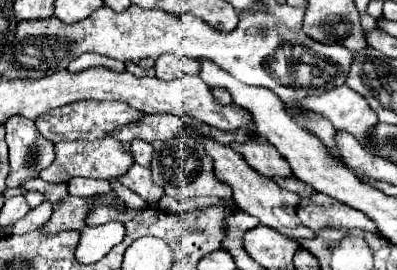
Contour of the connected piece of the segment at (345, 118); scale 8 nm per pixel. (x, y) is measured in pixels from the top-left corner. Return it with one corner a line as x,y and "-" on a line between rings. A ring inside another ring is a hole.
345,84
321,96
303,98
301,106
327,116
337,130
353,134
361,144
367,142
375,124
379,124
379,118
367,100

